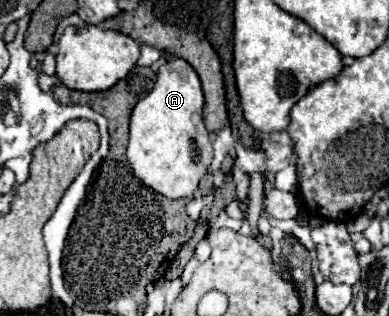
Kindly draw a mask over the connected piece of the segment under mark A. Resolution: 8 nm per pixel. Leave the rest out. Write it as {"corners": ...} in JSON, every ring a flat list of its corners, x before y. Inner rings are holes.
{"corners":[[169,58,157,72,153,90,131,110,127,158,135,176,167,198,191,198,211,166,213,148,203,124,203,90,197,72,183,58]]}

